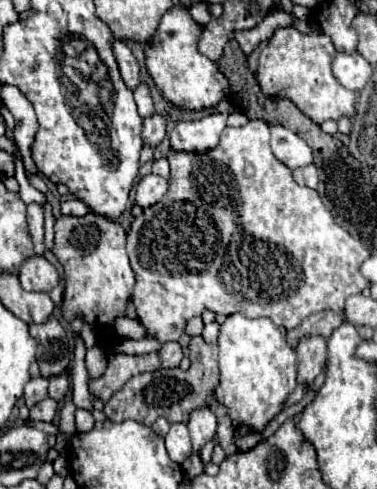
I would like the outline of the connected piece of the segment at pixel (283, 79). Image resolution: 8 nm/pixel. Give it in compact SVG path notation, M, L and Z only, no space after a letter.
M279 28L269 44L263 48L257 68L257 80L265 94L285 96L297 104L313 122L339 120L341 116L353 116L357 94L343 88L331 74L333 42L325 34L301 34L297 28Z

